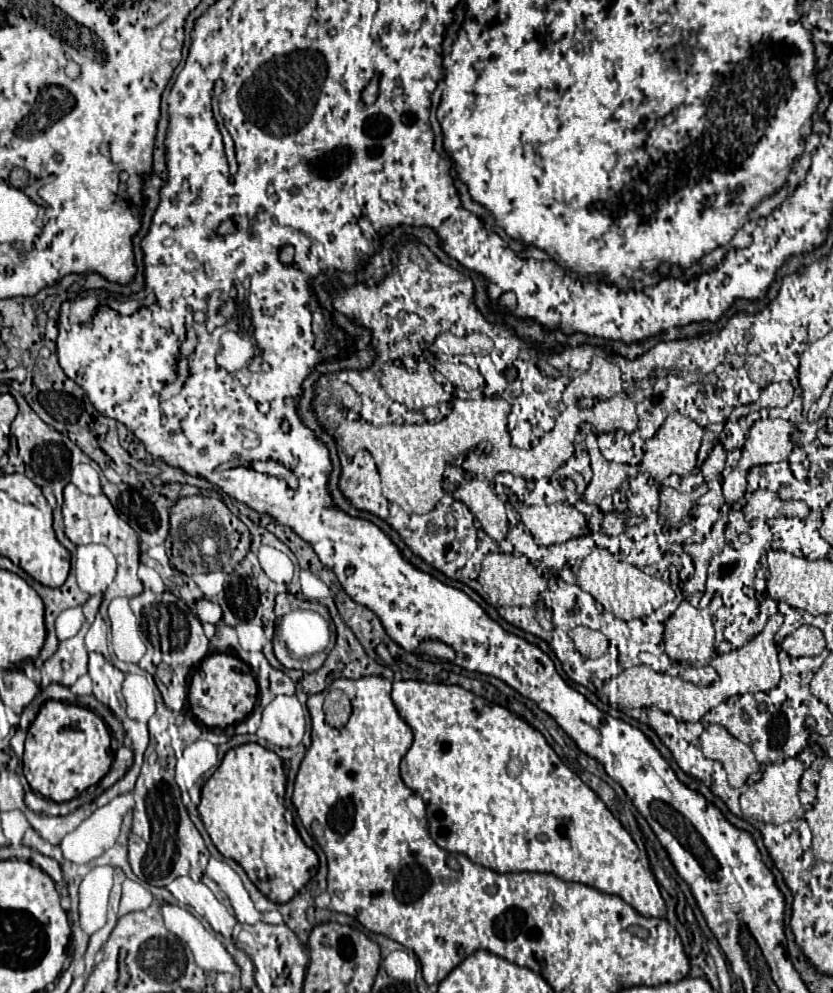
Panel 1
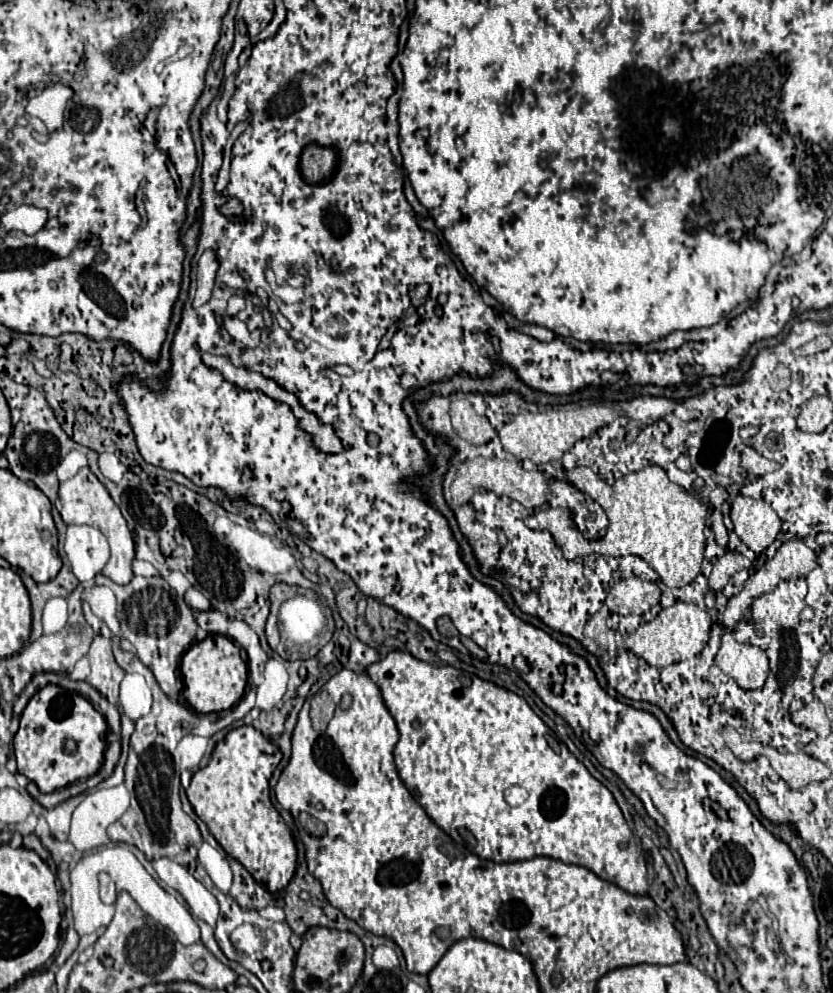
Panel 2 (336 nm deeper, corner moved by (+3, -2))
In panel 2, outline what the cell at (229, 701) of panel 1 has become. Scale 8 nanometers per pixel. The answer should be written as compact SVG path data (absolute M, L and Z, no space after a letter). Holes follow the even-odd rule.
M207 635L203 641L193 643L183 655L181 675L185 681L183 695L187 703L201 715L233 709L241 701L247 687L247 665L241 659L239 647L223 635Z

